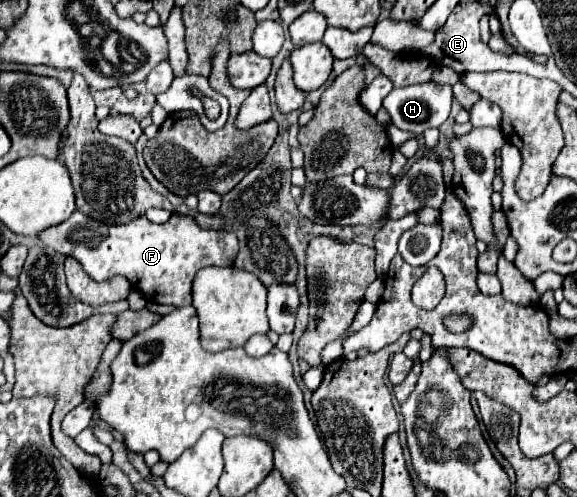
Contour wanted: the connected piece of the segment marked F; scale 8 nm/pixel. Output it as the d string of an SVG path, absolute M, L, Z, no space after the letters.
M75 210L63 224L51 226L39 236L45 246L73 256L95 280L105 282L113 276L125 276L147 302L187 306L191 304L193 276L205 266L233 266L237 256L237 238L229 230L203 230L191 216L171 216L165 224L153 224L139 216L123 226L95 222Z

